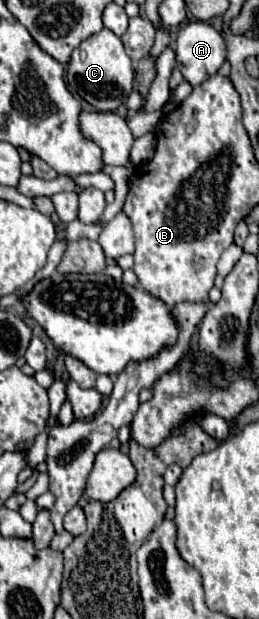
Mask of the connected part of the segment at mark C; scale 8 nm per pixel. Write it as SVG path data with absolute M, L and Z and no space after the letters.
M102 29L100 33L94 33L92 37L84 39L72 51L66 79L70 91L80 95L98 111L118 111L134 89L134 65L126 55L120 37L116 37L110 29Z

